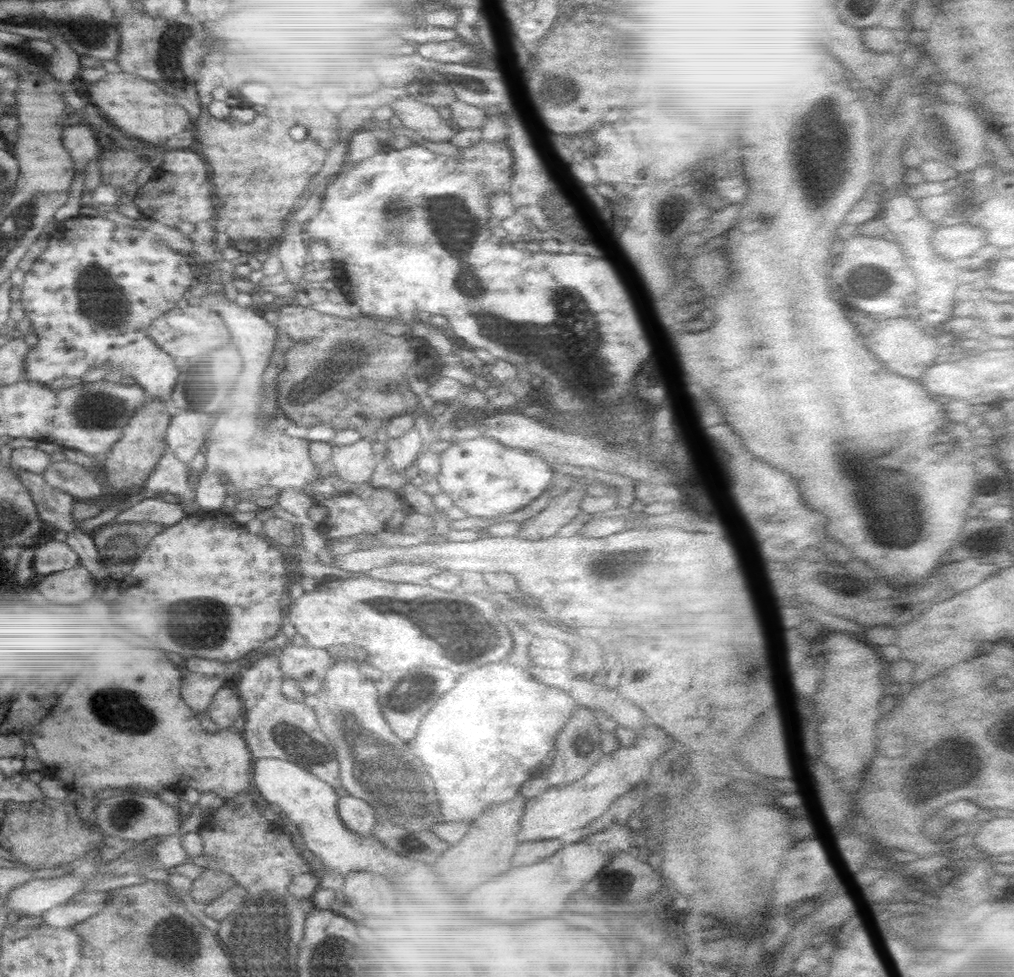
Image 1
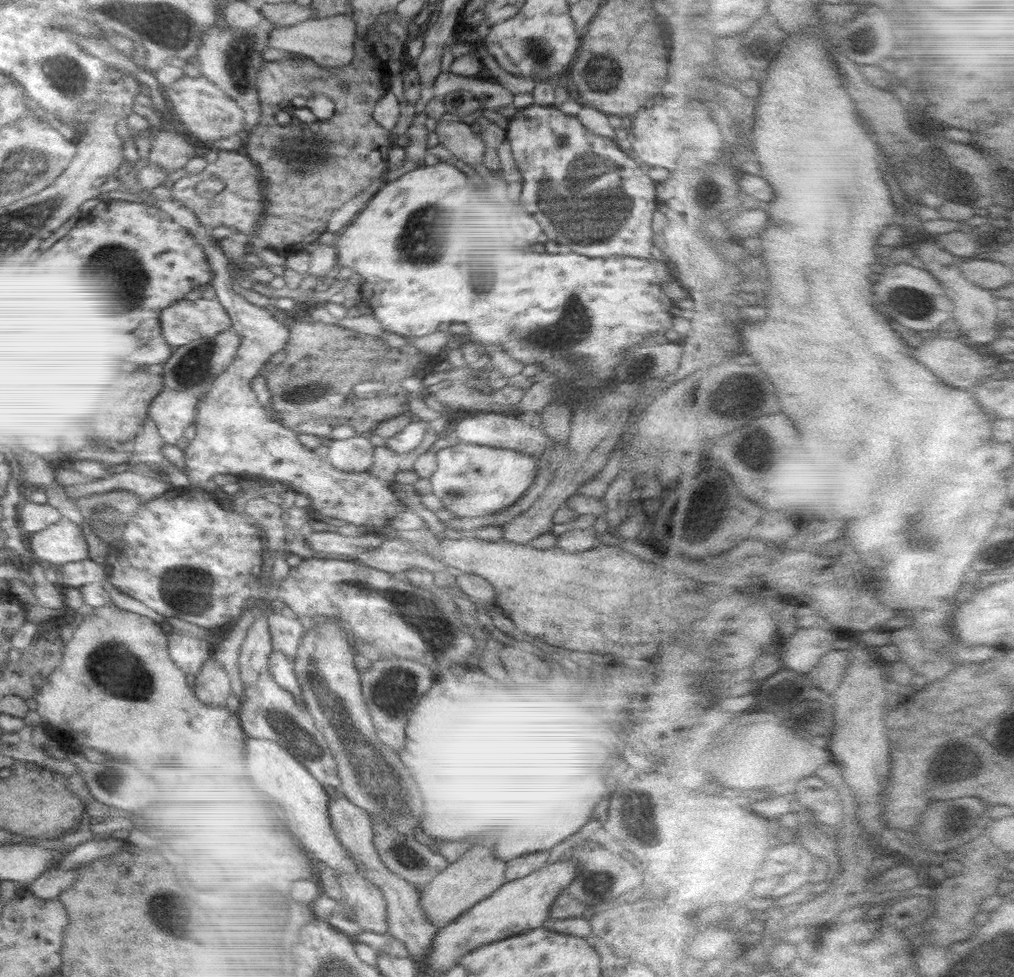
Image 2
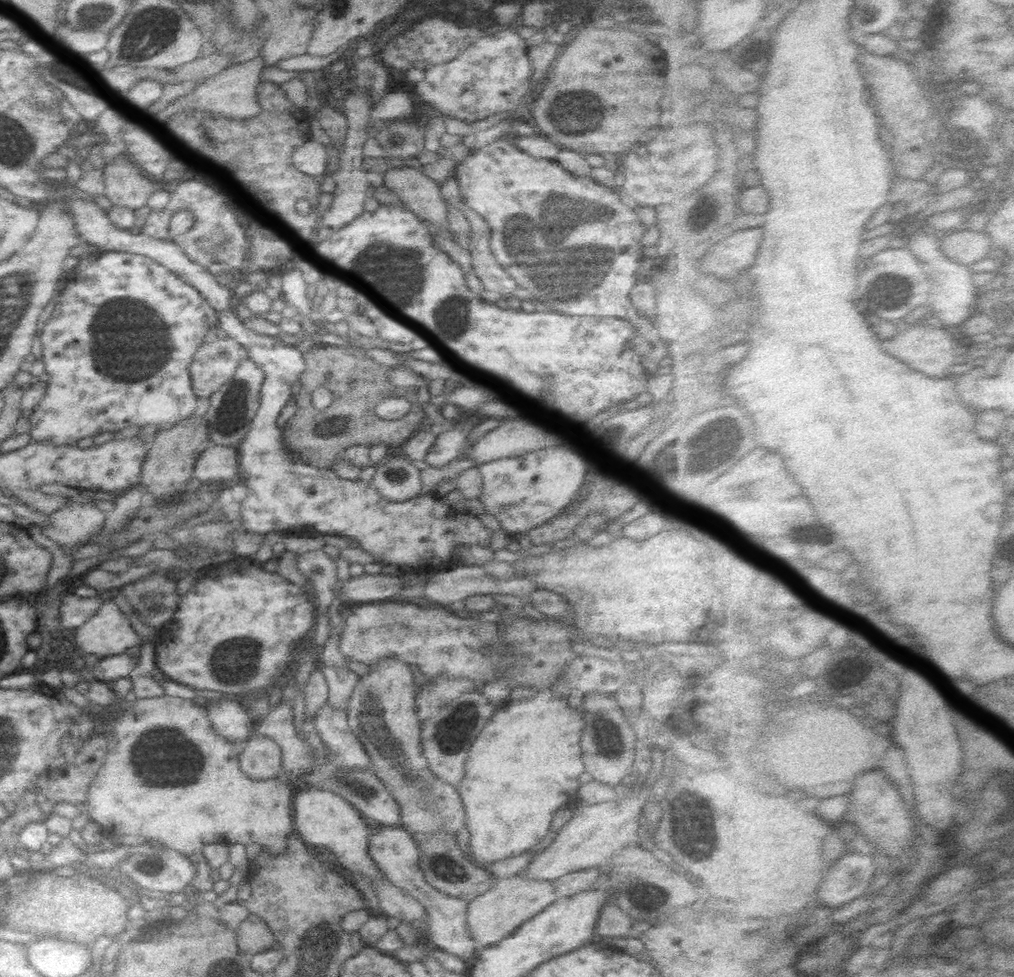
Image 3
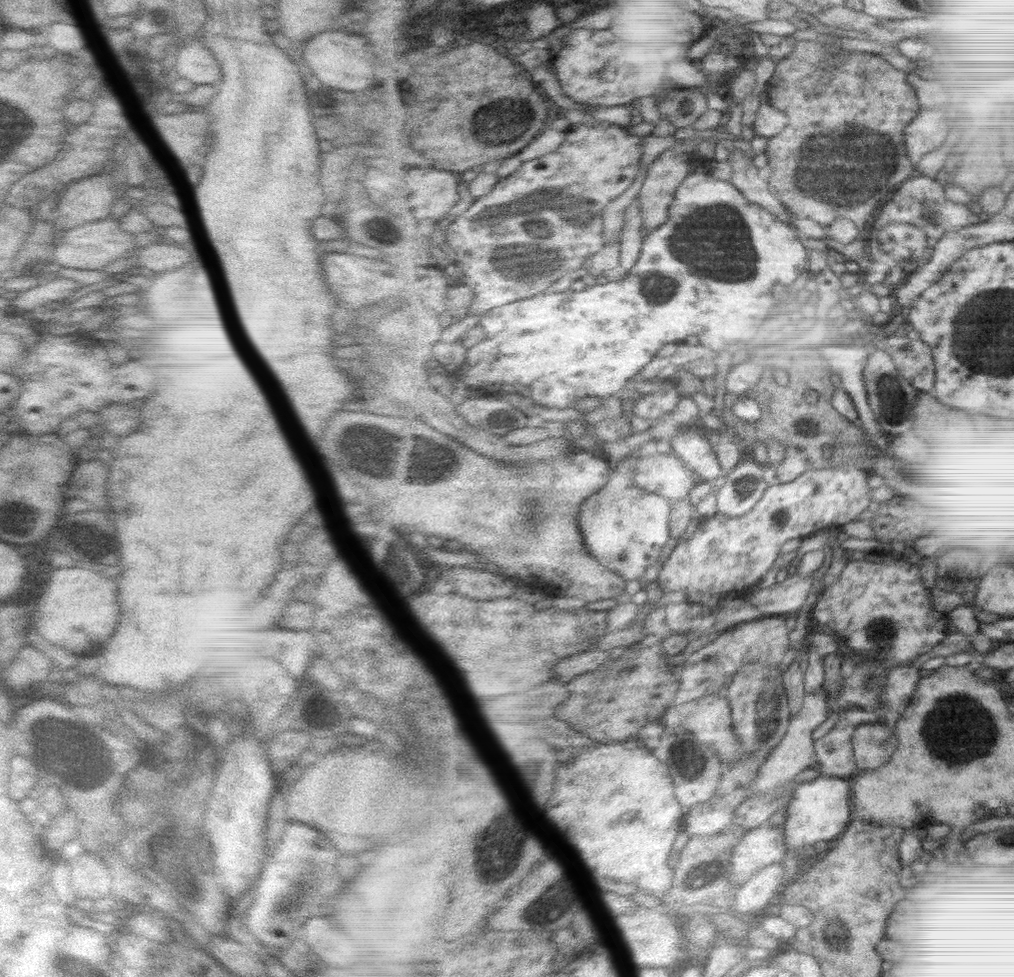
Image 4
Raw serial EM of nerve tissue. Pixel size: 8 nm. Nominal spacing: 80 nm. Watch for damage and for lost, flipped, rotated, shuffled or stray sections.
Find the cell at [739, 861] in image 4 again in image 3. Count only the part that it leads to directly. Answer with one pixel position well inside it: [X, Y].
[391, 849]

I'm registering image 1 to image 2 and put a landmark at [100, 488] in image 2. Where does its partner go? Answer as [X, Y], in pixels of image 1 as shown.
[115, 522]

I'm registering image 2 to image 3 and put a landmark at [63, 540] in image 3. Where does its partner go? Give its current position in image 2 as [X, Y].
[14, 449]

